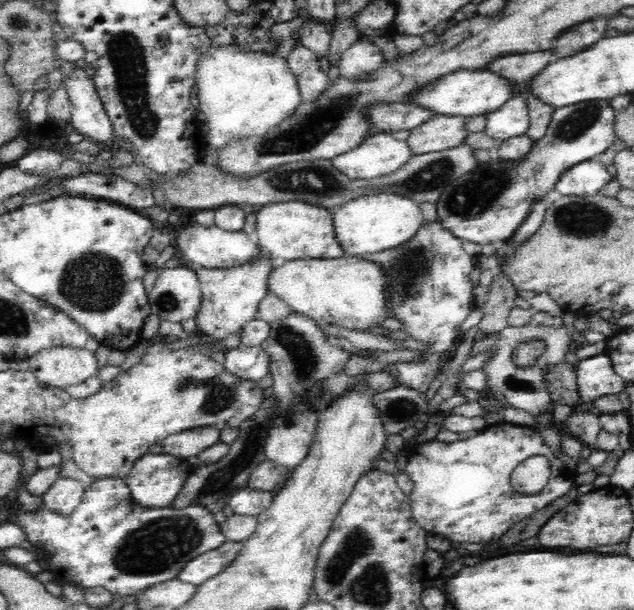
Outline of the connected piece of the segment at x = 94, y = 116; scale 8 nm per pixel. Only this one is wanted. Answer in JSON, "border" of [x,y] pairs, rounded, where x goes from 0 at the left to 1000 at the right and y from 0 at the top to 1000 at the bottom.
{"border":[[[129,111],[101,121],[98,136],[114,169],[114,197],[107,210],[132,220],[142,231],[155,233],[170,244],[175,236],[175,200],[161,174],[153,144]]]}

